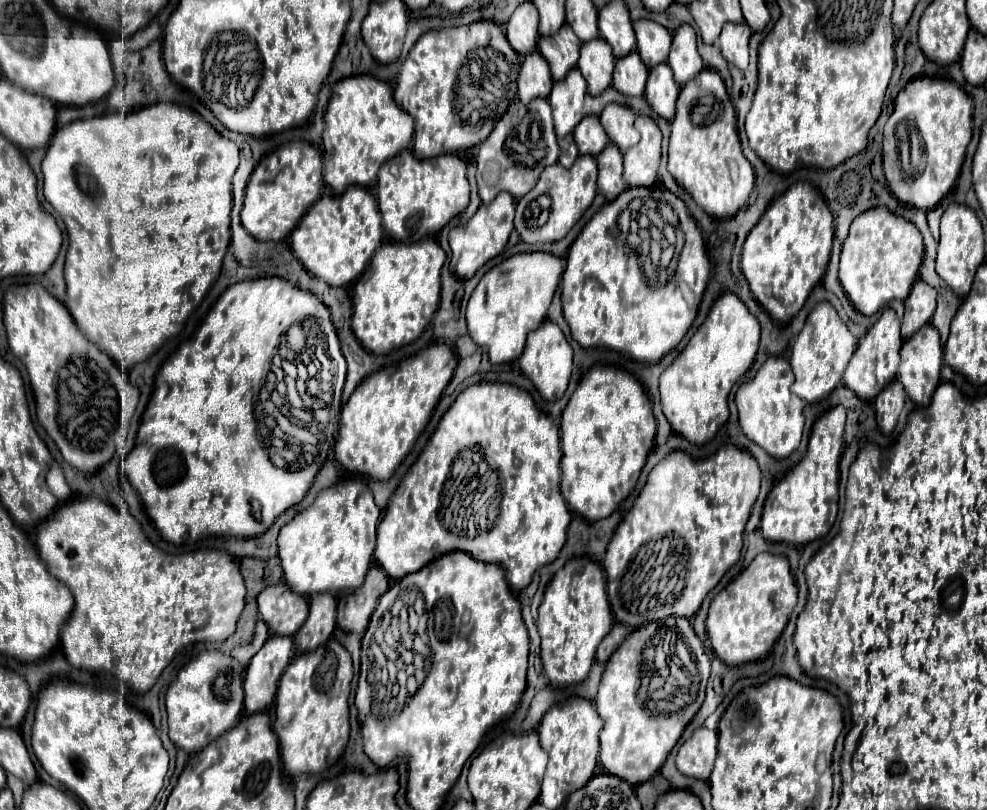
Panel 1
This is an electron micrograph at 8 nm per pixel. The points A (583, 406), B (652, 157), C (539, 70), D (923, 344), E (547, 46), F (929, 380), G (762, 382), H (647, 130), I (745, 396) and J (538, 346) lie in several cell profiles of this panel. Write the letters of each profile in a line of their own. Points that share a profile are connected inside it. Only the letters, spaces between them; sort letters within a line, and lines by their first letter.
A
B H
C
D F
E
G I
J

